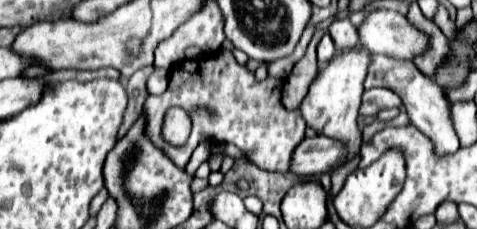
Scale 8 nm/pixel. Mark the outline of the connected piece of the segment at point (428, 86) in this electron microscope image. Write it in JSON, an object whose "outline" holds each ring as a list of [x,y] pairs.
{"outline":[[[372,54],[372,62],[370,62],[370,68],[368,68],[368,76],[364,80],[364,88],[370,90],[374,86],[384,86],[384,88],[390,88],[392,92],[396,92],[404,106],[406,106],[406,112],[412,120],[412,124],[424,132],[428,138],[434,140],[436,144],[436,152],[440,154],[452,154],[460,148],[458,144],[458,136],[456,132],[452,132],[452,124],[448,120],[448,100],[446,100],[446,94],[444,90],[428,76],[424,76],[414,62],[408,62],[408,60],[392,60],[388,56],[380,56],[380,54]]]}

